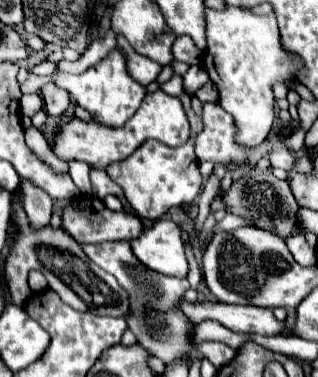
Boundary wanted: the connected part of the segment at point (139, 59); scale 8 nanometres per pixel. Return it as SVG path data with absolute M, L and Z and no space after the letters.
M121 35L117 37L117 49L123 51L123 55L125 55L125 59L127 59L129 75L131 75L137 83L149 85L149 83L155 81L157 75L161 73L161 65L159 65L159 63L155 63L155 61L143 57L143 55L137 55L137 53L131 49L131 45L127 43L127 39L121 37Z

